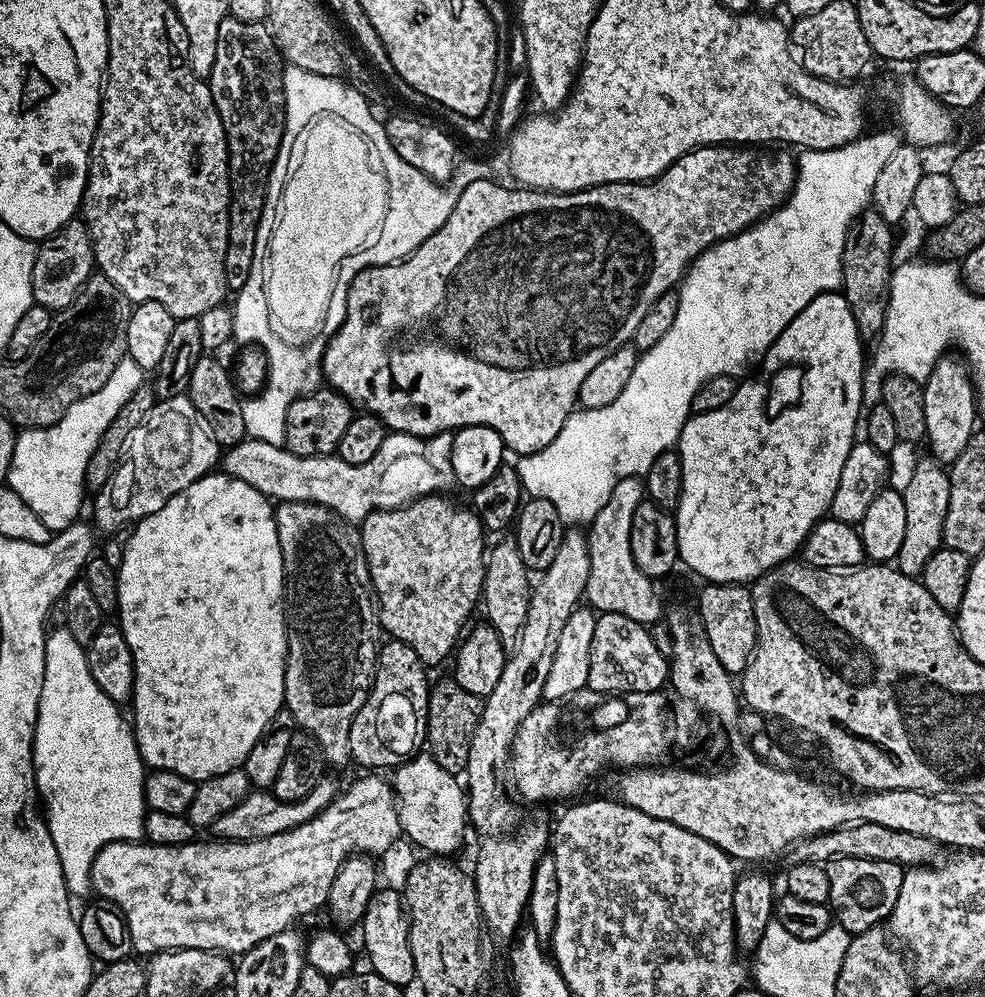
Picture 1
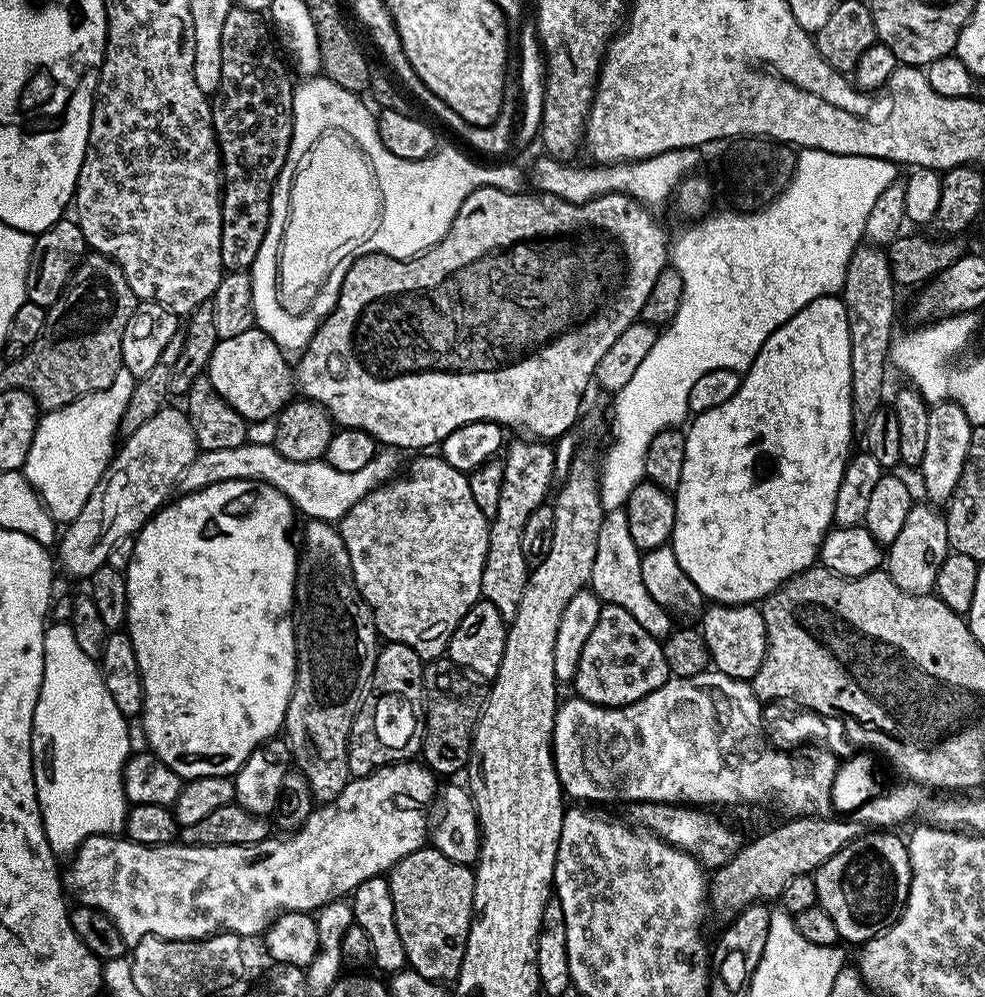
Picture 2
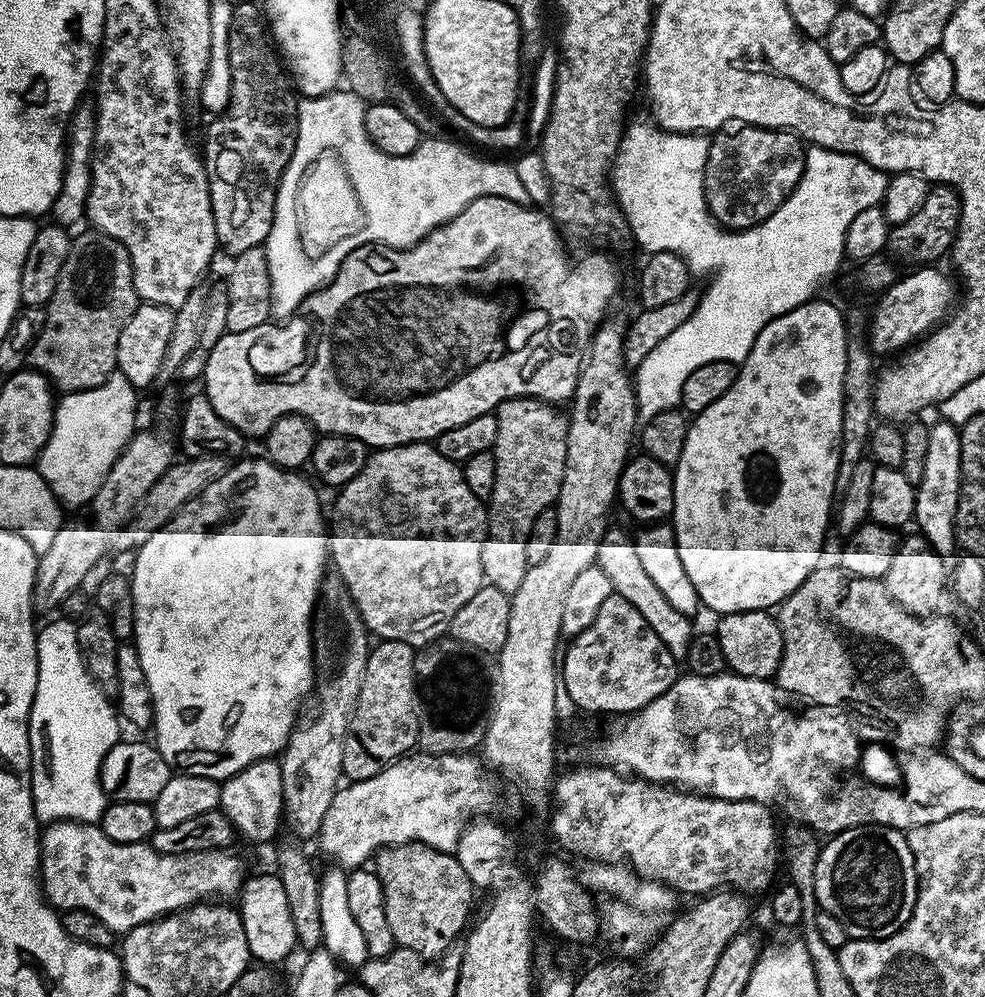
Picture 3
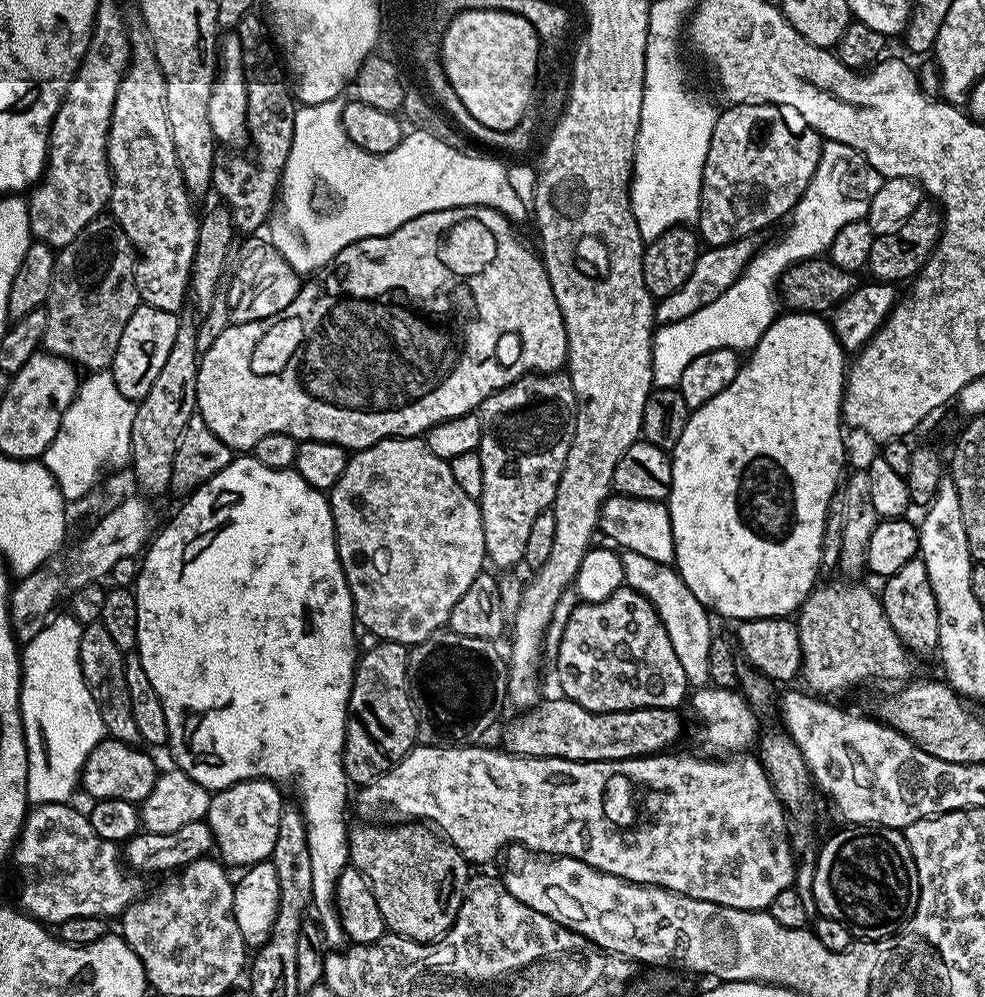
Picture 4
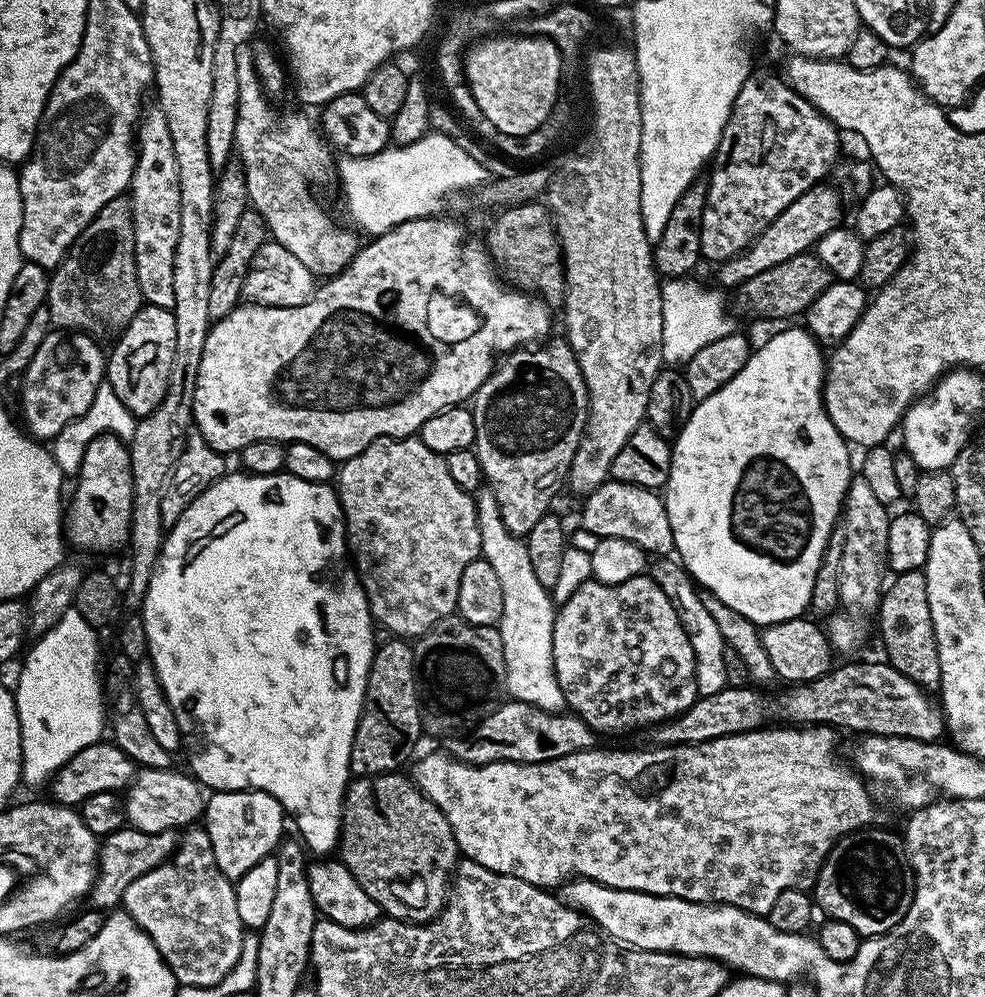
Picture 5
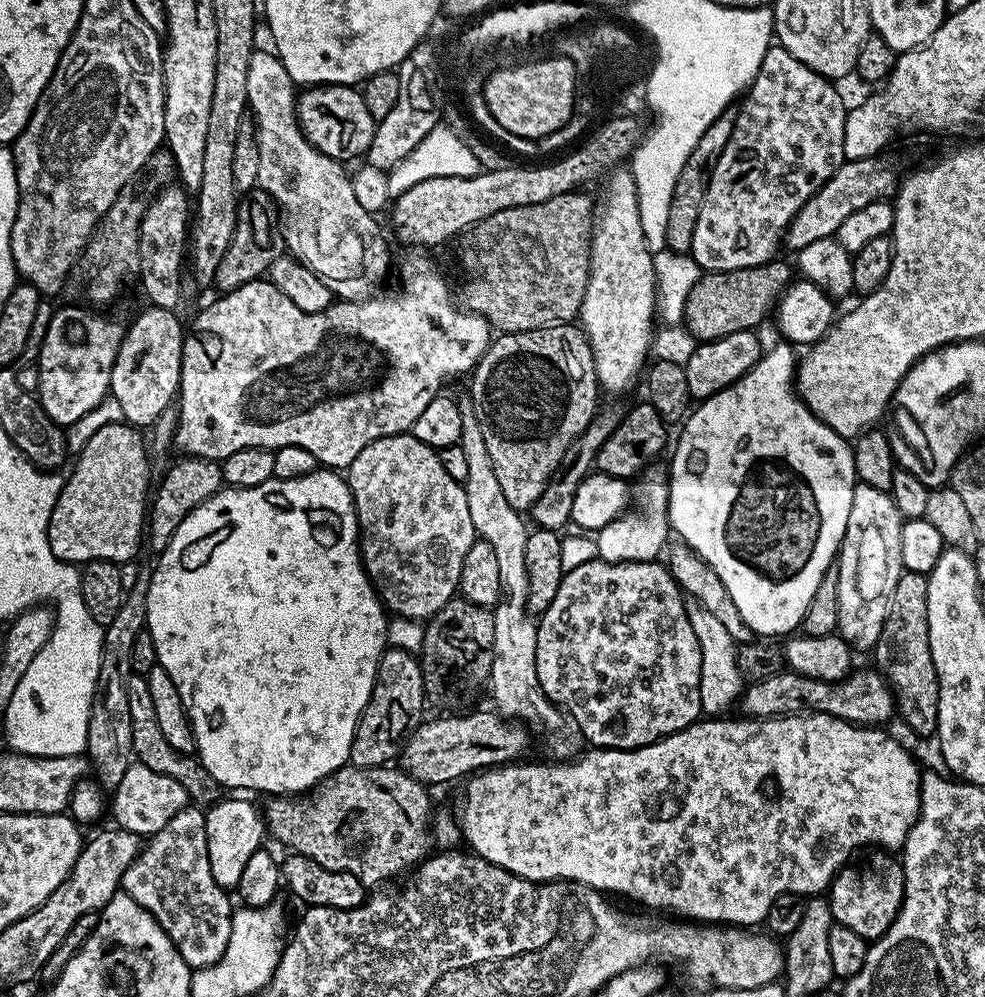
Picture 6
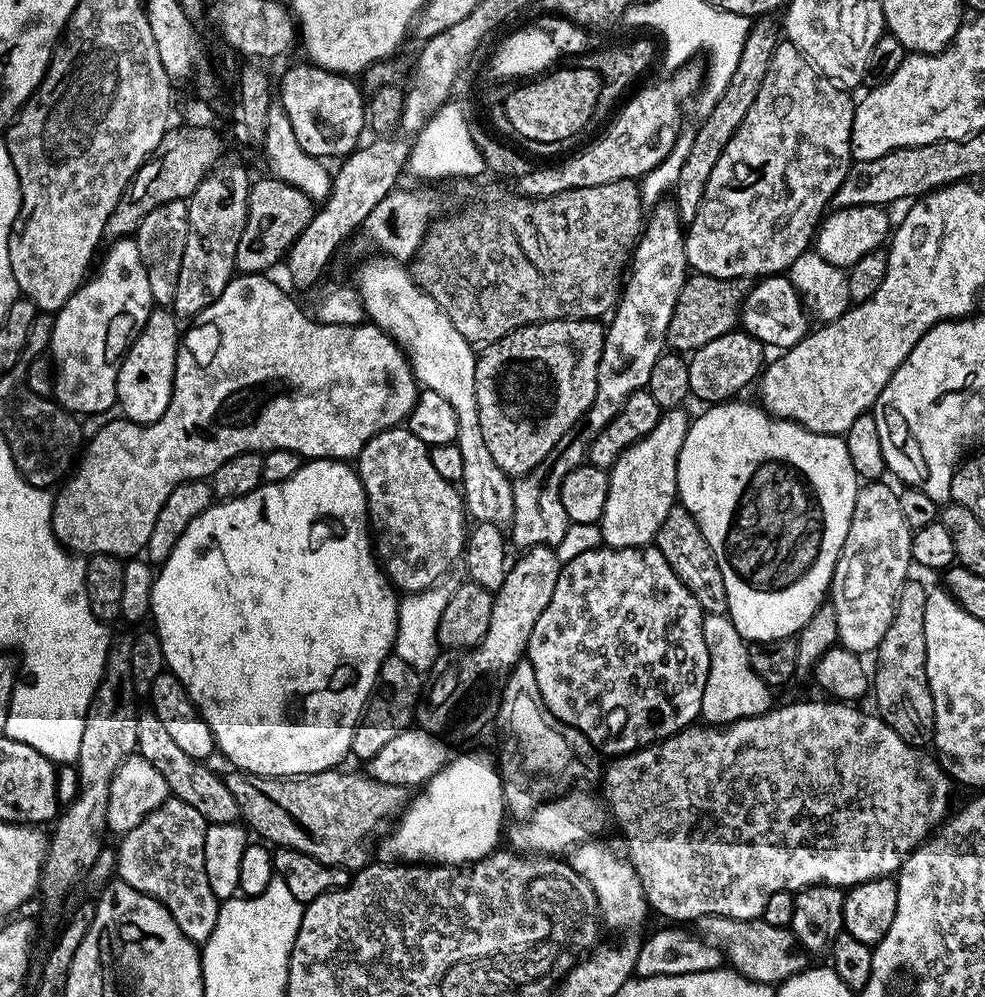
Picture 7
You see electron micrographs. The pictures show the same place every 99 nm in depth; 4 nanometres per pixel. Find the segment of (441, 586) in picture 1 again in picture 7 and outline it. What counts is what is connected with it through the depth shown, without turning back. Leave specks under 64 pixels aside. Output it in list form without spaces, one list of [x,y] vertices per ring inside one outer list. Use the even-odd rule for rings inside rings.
[[[407,426],[388,428],[377,432],[366,442],[354,467],[360,474],[360,481],[368,503],[368,522],[374,545],[374,555],[393,588],[404,594],[421,592],[441,583],[452,567],[457,567],[464,554],[466,539],[466,509],[461,489],[446,482],[430,463],[430,448]]]

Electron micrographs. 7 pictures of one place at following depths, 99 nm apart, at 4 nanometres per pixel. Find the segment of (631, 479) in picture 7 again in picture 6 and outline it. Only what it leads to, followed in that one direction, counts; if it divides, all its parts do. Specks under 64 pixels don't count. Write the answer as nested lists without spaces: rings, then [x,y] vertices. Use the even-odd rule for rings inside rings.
[[[649,466],[640,473],[634,484],[634,508],[625,511],[614,522],[610,522],[595,533],[596,555],[599,559],[618,562],[646,562],[656,560],[659,552],[665,551],[670,525],[668,523],[668,472],[660,466]]]

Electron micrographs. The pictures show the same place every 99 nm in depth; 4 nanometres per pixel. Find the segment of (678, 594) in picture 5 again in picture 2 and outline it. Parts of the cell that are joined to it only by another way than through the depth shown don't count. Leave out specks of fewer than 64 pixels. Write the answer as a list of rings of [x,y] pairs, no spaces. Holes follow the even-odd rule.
[[[627,511],[605,512],[604,521],[598,530],[598,550],[594,554],[594,566],[592,567],[590,588],[604,604],[622,606],[622,610],[626,610],[642,625],[642,630],[646,630],[651,636],[664,638],[673,631],[674,624],[672,623],[674,623],[674,620],[666,609],[662,606],[658,606],[658,602],[654,602],[650,590],[646,590],[646,582],[642,582],[641,555],[640,549],[634,546],[634,538],[630,538]]]

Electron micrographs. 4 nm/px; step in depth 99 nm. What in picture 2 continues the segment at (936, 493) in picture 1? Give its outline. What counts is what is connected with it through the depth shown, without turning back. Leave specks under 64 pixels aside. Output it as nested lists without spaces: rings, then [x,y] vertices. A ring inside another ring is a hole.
[[[913,503],[898,538],[894,538],[894,542],[886,548],[886,571],[889,578],[902,590],[915,596],[927,596],[935,589],[938,570],[942,570],[942,562],[950,551],[944,516],[936,513],[939,511],[931,503],[923,503]]]

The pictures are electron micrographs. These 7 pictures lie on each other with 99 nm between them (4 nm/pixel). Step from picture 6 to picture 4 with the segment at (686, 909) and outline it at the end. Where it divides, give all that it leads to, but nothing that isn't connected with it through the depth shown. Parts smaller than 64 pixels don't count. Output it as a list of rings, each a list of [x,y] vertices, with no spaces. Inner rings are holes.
[[[429,744],[413,746],[407,756],[402,757],[391,770],[373,780],[371,784],[363,785],[357,791],[360,792],[357,796],[355,793],[354,808],[364,815],[361,817],[372,822],[427,822],[439,829],[443,839],[449,840],[464,855],[465,860],[473,865],[488,864],[495,856],[497,859],[509,844],[521,844],[537,854],[578,858],[600,872],[621,876],[630,884],[650,884],[653,888],[665,888],[671,892],[686,894],[690,898],[714,902],[718,906],[751,912],[766,910],[772,905],[774,898],[782,894],[782,890],[793,887],[798,860],[789,845],[789,818],[785,815],[784,806],[776,796],[763,766],[755,755],[740,754],[733,758],[703,760],[700,756],[657,754],[640,756],[636,760],[582,762],[545,756],[517,756],[499,747],[496,747],[497,749],[480,747],[484,746],[467,748],[435,748]]]

